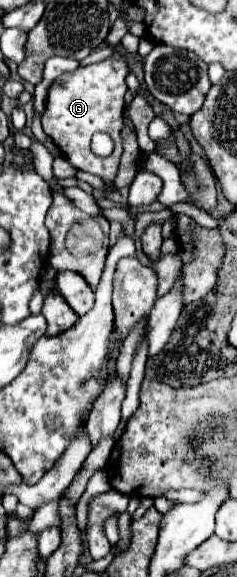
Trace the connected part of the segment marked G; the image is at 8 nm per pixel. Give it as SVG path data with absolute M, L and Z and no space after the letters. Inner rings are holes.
M113 55L101 63L79 67L73 73L65 73L51 87L45 115L41 119L43 131L55 141L55 145L61 149L65 159L75 169L93 173L101 177L105 183L111 183L115 179L119 157L123 151L119 131L123 123L123 95L127 91L125 85L127 73L129 73L129 65L119 55ZM97 131L109 133L109 137L115 141L115 149L109 157L99 157L91 151L91 137Z

